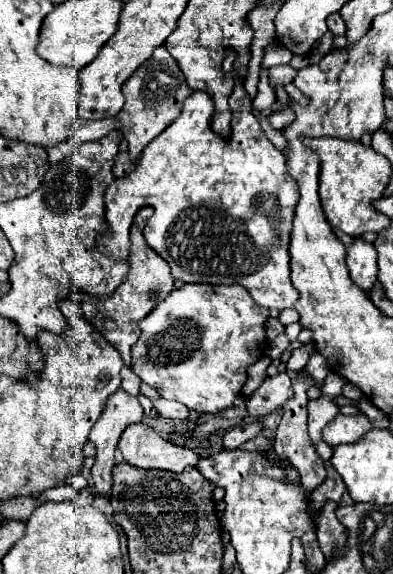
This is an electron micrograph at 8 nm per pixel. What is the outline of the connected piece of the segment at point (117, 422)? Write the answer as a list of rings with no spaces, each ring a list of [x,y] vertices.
[[[118,388],[112,396],[108,396],[106,400],[106,408],[102,412],[102,416],[98,418],[98,422],[94,424],[92,432],[90,432],[90,442],[94,442],[96,446],[96,462],[92,466],[92,480],[94,480],[94,488],[98,494],[106,496],[108,490],[112,488],[112,468],[114,468],[114,450],[118,446],[118,440],[122,436],[122,432],[134,424],[140,422],[144,418],[144,410],[138,402],[136,396],[130,396],[128,392],[124,392],[122,388]]]

